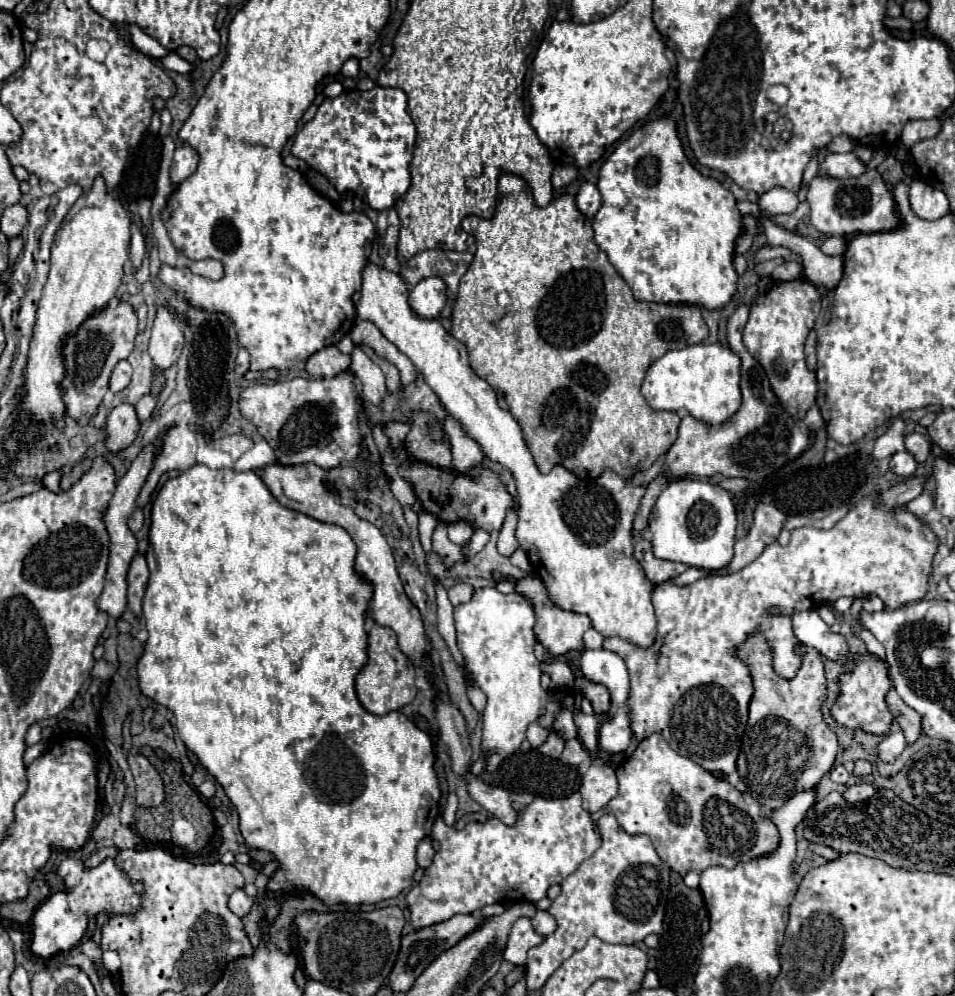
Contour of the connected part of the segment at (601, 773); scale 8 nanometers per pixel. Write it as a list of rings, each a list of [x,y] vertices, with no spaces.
[[[590,765],[580,783],[582,807],[588,813],[596,813],[608,805],[618,793],[618,779],[610,765]]]

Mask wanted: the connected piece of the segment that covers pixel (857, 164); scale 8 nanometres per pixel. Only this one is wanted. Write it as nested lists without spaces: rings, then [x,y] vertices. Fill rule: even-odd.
[[[828,153],[824,163],[820,163],[820,171],[832,177],[848,179],[862,175],[866,171],[866,165],[856,157],[856,153],[844,153],[844,155]]]

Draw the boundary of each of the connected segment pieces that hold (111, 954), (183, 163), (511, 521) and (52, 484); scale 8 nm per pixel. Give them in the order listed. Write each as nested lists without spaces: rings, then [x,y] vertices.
[[[104,951],[102,963],[104,963],[104,967],[106,967],[108,973],[116,973],[120,969],[120,957],[118,957],[116,951]]]
[[[178,147],[170,165],[170,181],[174,185],[182,183],[186,177],[190,177],[198,167],[198,153],[192,147]]]
[[[508,511],[506,519],[504,519],[504,525],[500,529],[500,535],[498,535],[498,551],[502,555],[512,555],[518,547],[518,541],[516,541],[516,535],[514,535],[516,523],[518,523],[516,511]]]
[[[50,471],[50,473],[46,473],[44,475],[42,482],[44,486],[54,492],[54,493],[61,493],[62,489],[60,487],[60,480],[62,475],[60,475],[60,471]]]

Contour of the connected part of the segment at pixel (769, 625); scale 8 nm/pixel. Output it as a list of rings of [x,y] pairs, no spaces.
[[[866,495],[854,501],[850,513],[832,529],[796,529],[792,531],[790,545],[782,547],[772,543],[764,553],[744,569],[732,575],[714,575],[698,579],[692,585],[678,587],[672,579],[658,583],[652,591],[652,603],[658,617],[658,637],[648,649],[640,649],[622,639],[606,639],[604,647],[620,655],[630,671],[630,721],[638,741],[660,733],[670,747],[704,767],[706,771],[732,773],[736,771],[736,759],[742,745],[742,733],[748,723],[748,703],[754,695],[754,683],[750,679],[748,665],[736,655],[738,647],[754,635],[758,629],[766,637],[772,649],[772,665],[776,675],[792,679],[800,669],[800,655],[796,649],[800,641],[792,631],[790,615],[794,611],[816,609],[822,603],[834,603],[838,597],[868,597],[878,595],[886,607],[896,609],[900,605],[920,601],[928,591],[928,577],[932,573],[932,557],[938,547],[936,535],[912,513],[898,509],[886,509],[874,505],[876,495]]]

